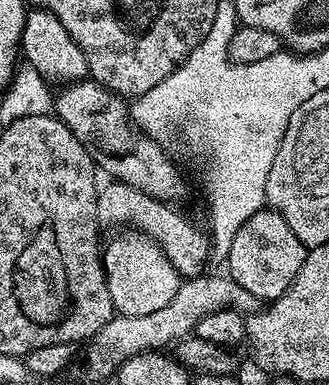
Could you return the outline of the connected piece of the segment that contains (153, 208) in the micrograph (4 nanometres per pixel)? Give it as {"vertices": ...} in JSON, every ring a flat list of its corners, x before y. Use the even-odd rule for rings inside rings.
{"vertices":[[108,181,108,184,99,188,96,196,96,218,101,224,120,223,116,225,127,225,129,228,140,231,144,235,150,236,157,245,164,251,164,256,174,265,174,269,184,279,193,279,199,275,205,274,208,263,208,247,210,251,210,235,207,230,204,231,196,223,191,223,182,212,179,206,172,203,163,203,162,200,150,197,142,191,136,189,134,185,128,185,119,181]]}

